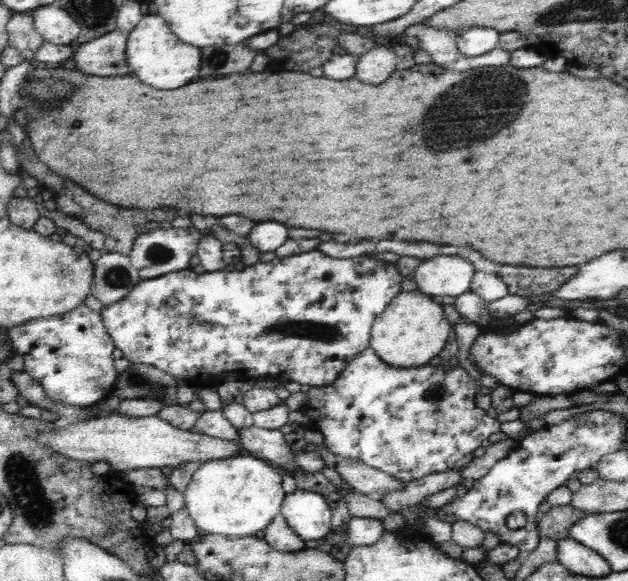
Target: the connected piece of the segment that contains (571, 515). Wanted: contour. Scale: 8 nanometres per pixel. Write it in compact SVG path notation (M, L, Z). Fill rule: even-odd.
M571 504L553 506L549 511L540 513L537 518L537 531L540 539L553 539L558 542L566 538L566 531L573 522L580 519L585 512Z

